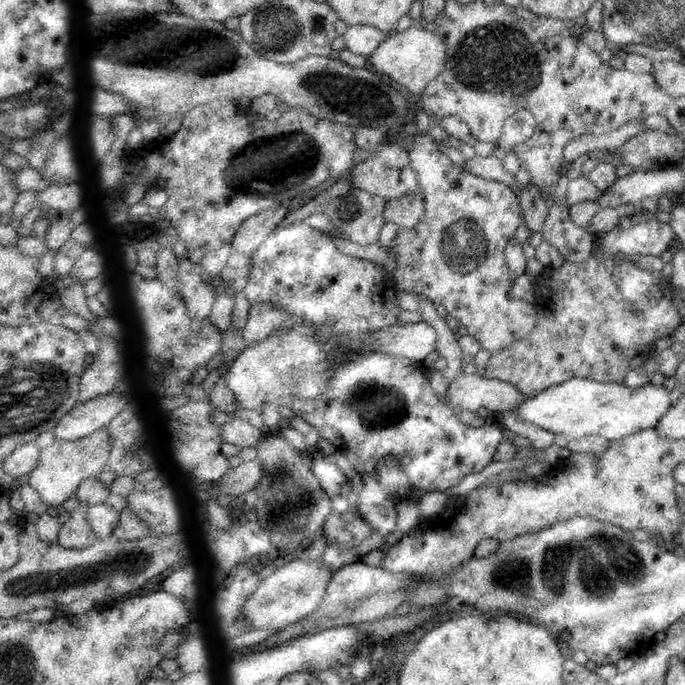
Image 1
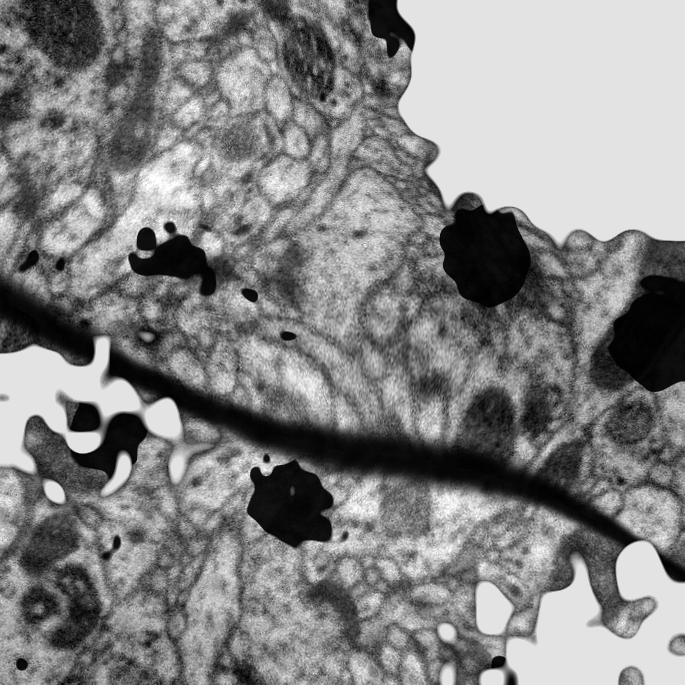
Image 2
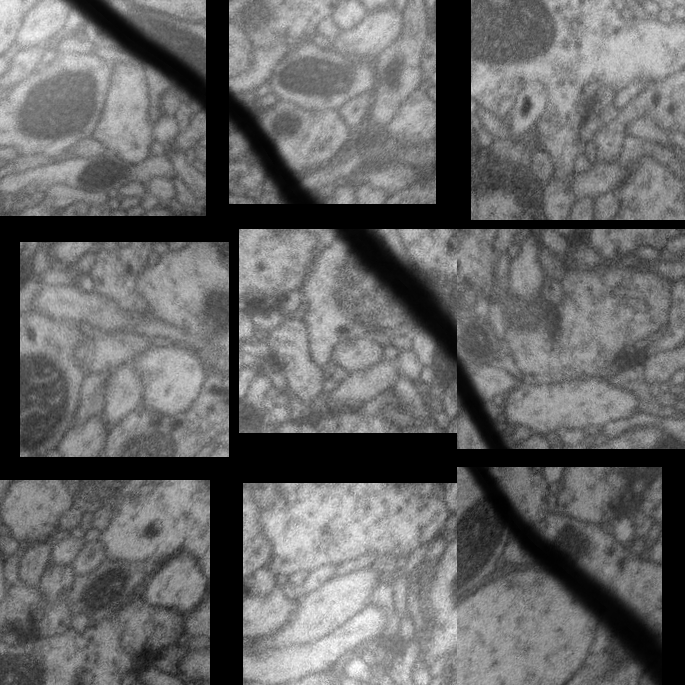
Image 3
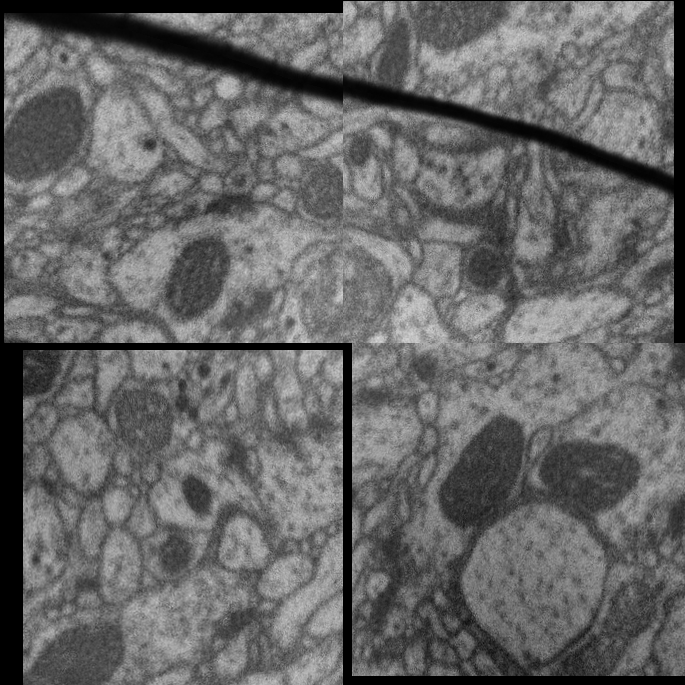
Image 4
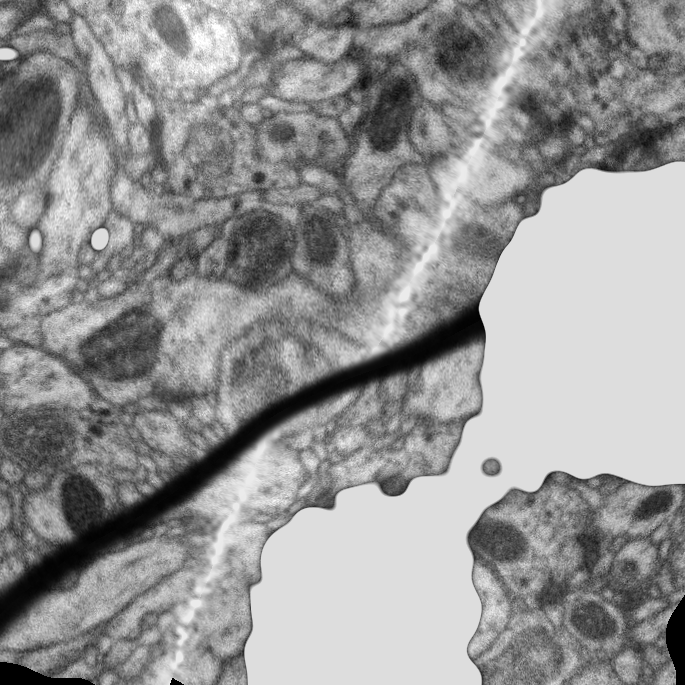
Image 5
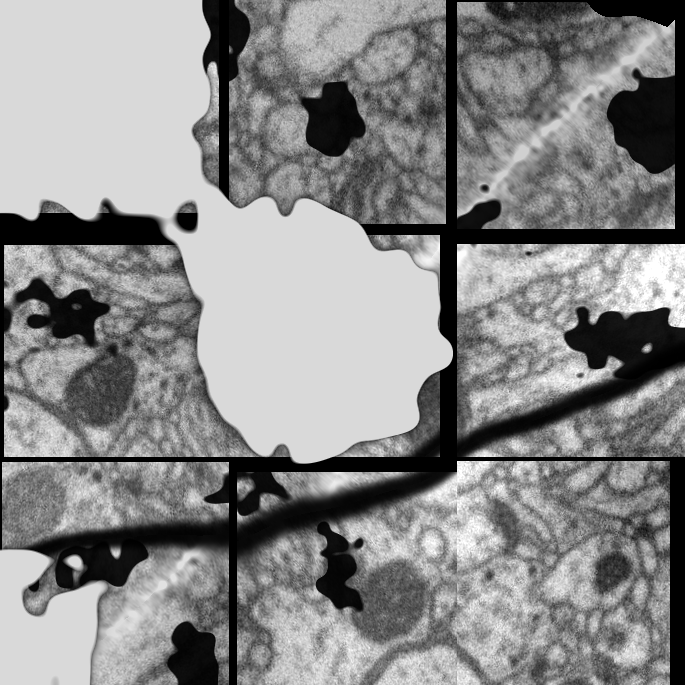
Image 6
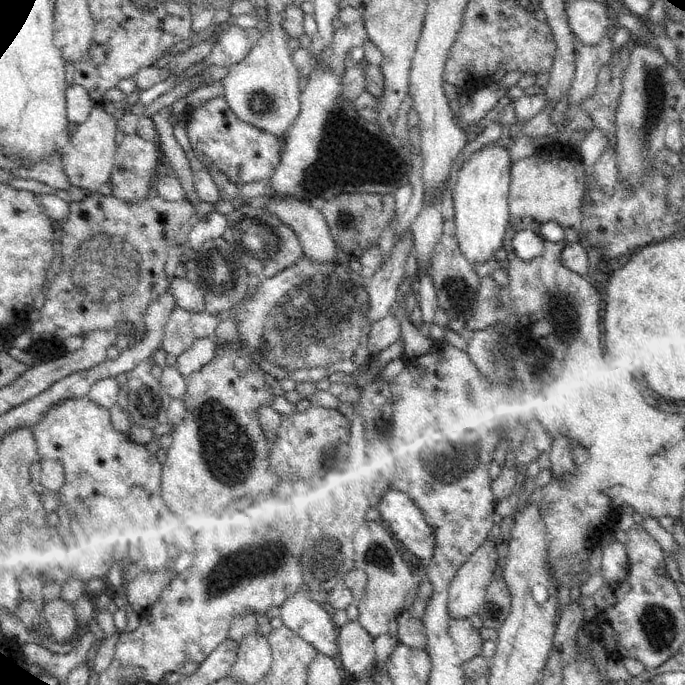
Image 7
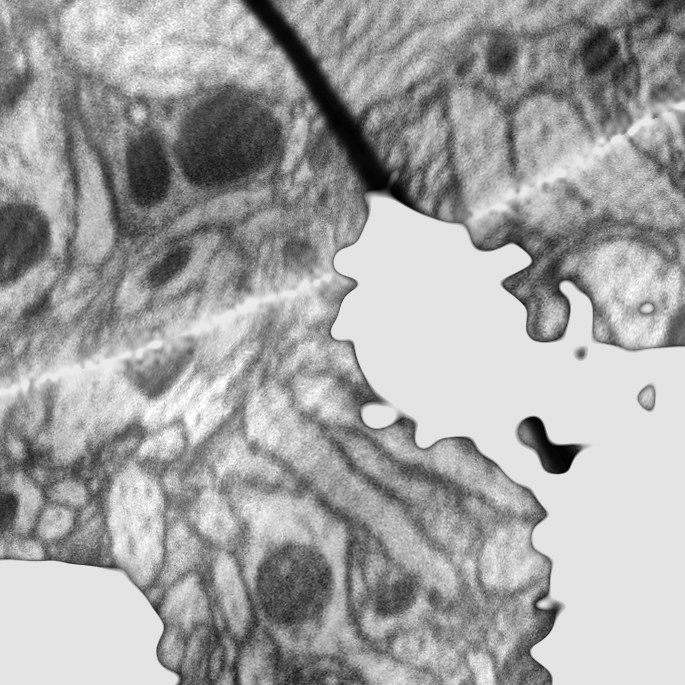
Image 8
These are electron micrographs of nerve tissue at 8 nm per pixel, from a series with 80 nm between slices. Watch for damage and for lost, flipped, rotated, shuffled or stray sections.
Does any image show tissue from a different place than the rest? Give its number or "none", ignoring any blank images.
8

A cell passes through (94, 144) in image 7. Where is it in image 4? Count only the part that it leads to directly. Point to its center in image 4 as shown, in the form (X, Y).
(361, 40)

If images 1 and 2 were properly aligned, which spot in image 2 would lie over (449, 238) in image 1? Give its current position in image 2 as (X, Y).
(417, 492)

